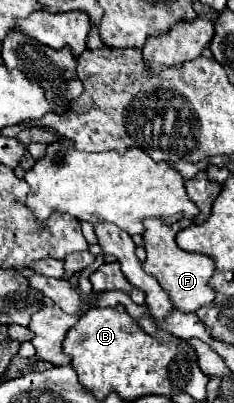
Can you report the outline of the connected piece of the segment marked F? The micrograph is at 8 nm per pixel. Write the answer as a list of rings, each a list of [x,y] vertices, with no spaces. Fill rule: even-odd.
[[[155,218],[145,220],[147,230],[143,234],[143,240],[145,240],[145,250],[147,250],[147,260],[143,262],[143,270],[159,280],[159,284],[169,294],[169,300],[175,304],[177,310],[197,312],[197,308],[209,306],[215,300],[215,292],[209,286],[209,280],[215,274],[215,260],[205,254],[185,252],[177,246],[175,236],[179,230],[183,230],[187,226],[191,226],[191,220],[179,220],[169,226]]]

